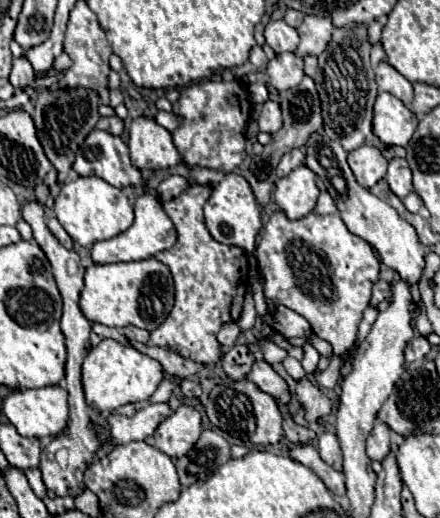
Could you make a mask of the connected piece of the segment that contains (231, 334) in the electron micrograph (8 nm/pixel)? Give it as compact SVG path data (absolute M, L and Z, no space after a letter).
M236 322L224 324L224 326L220 328L220 332L218 332L218 342L220 342L222 346L232 346L232 344L236 342L238 334L240 334L240 328L238 328Z

